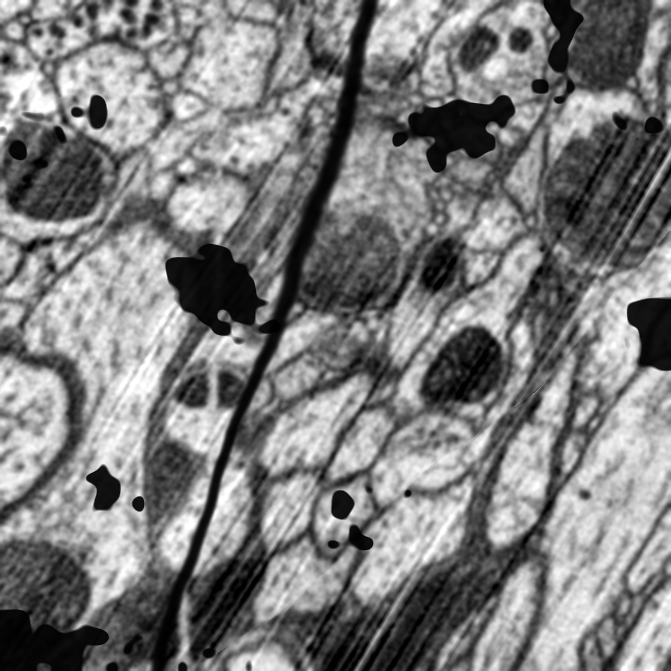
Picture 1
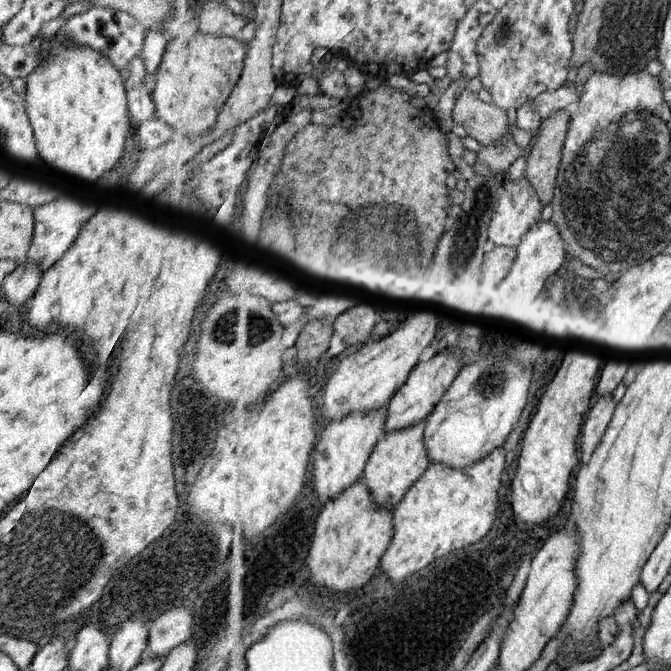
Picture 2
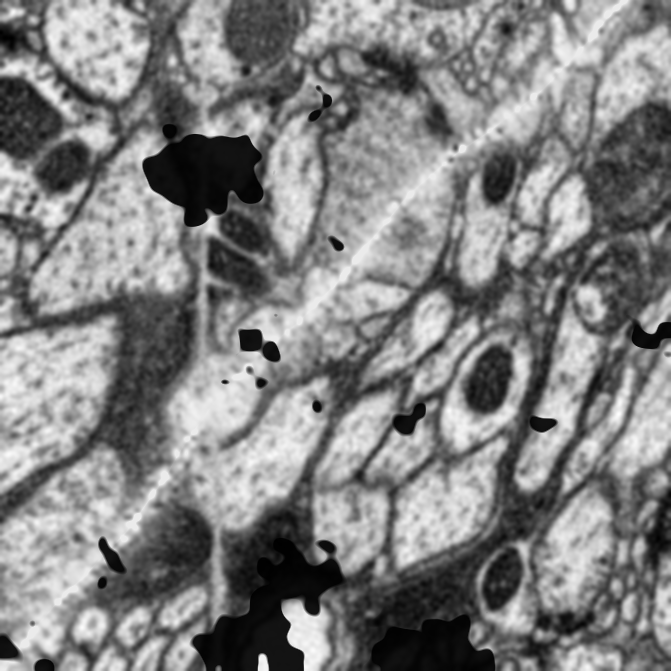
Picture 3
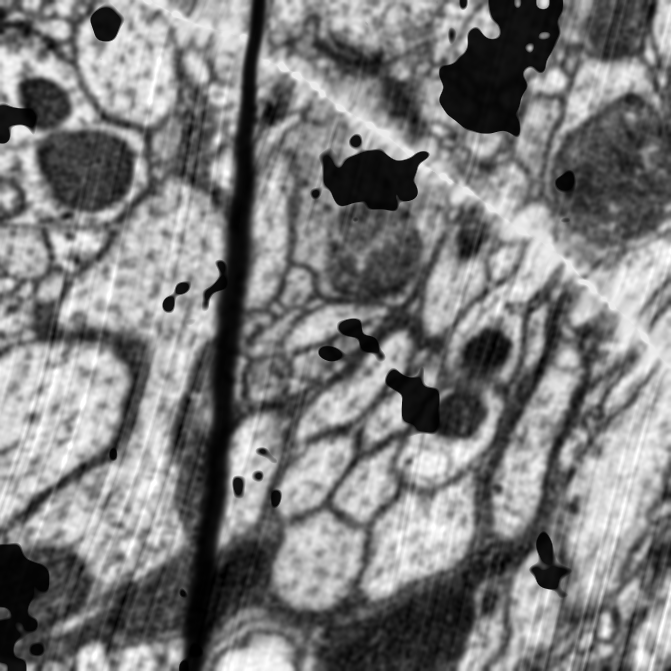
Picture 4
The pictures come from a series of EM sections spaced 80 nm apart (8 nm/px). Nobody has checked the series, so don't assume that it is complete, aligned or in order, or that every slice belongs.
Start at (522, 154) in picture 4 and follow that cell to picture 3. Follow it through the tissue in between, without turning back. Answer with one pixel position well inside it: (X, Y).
(576, 123)

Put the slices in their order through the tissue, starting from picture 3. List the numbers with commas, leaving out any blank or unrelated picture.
3, 4, 2, 1

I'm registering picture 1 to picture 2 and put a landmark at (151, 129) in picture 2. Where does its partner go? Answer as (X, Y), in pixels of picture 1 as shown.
(186, 100)

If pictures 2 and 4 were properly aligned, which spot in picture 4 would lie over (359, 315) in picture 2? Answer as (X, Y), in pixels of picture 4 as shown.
(313, 359)

